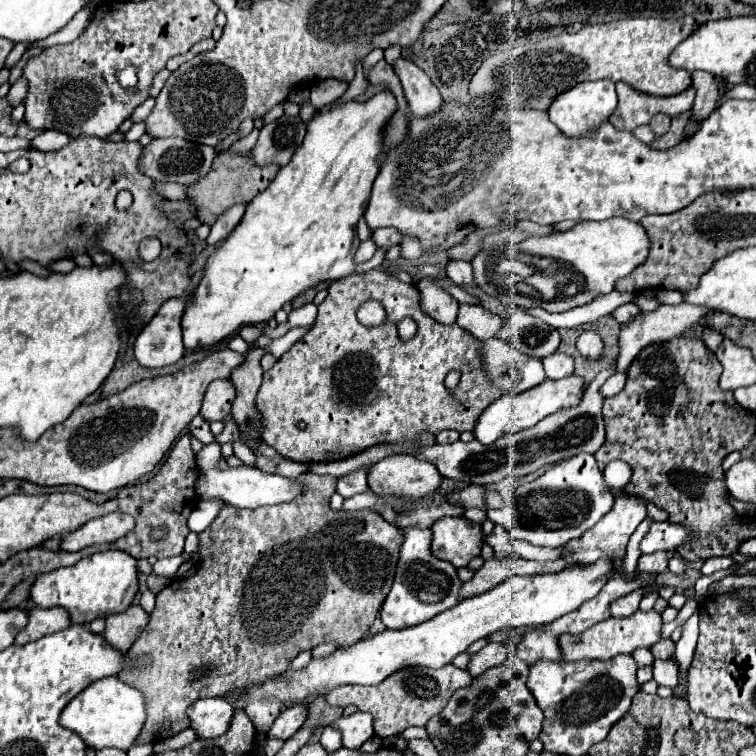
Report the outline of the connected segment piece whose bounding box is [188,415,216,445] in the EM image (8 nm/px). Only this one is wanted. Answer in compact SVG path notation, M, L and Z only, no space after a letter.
M200 415L188 425L188 431L190 431L196 439L200 439L204 445L216 441L216 437L214 437L212 431L210 431L210 423L208 423L204 417L200 417Z

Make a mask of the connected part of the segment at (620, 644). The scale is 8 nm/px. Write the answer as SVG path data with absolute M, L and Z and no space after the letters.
M652 609L652 611L636 611L634 615L626 617L626 619L606 619L602 623L596 623L594 627L590 627L588 631L580 633L580 635L562 635L558 639L560 649L562 649L562 661L580 661L580 659L614 659L616 655L622 653L632 653L638 647L652 647L658 639L660 639L660 627L662 627L662 619L660 615Z

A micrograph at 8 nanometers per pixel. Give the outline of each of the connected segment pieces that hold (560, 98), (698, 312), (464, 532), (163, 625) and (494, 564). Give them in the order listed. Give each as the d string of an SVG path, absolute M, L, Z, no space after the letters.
M608 79L584 81L568 89L564 95L556 95L556 99L552 101L552 107L548 107L548 113L552 123L556 123L562 133L566 133L568 137L582 137L590 129L596 129L600 123L604 123L612 115L616 105L618 105L618 99L616 99L616 89L612 81Z
M680 303L680 305L660 305L654 311L648 313L638 313L632 321L624 323L620 333L618 333L618 343L620 343L620 355L618 355L618 371L626 373L626 369L632 365L632 361L636 359L636 355L658 341L668 341L674 337L680 337L684 333L698 333L700 327L700 319L706 317L708 311L704 307L696 307L696 305L688 305L688 303Z
M444 517L432 525L432 555L454 563L454 567L466 567L470 559L480 555L484 545L482 525L470 523L464 517Z
M308 473L302 477L306 489L304 493L290 501L290 503L280 503L280 505L272 505L272 507L258 507L258 509L242 509L236 511L230 505L224 505L220 515L214 519L214 523L200 533L200 551L198 551L198 571L192 577L186 579L174 579L170 581L168 587L164 587L158 595L156 595L156 607L150 613L150 621L146 625L146 629L142 631L142 635L134 641L134 645L130 647L128 655L140 657L140 655L148 655L152 657L152 663L144 669L134 669L134 667L126 667L124 671L120 671L118 679L122 683L128 683L130 687L136 687L142 691L144 701L146 701L146 721L144 727L140 731L140 739L136 739L134 745L142 745L142 743L156 743L162 741L166 737L172 737L176 733L180 733L182 729L188 727L188 717L186 717L186 709L196 701L196 699L204 699L204 697L224 697L236 689L244 689L256 683L264 683L266 679L284 673L292 659L304 651L304 649L314 649L320 643L326 641L336 641L338 647L348 647L356 641L360 641L366 631L370 629L370 625L374 623L384 597L390 591L392 579L394 579L394 571L396 571L396 559L400 553L400 543L404 541L404 533L402 529L390 525L388 521L384 521L380 515L376 515L374 511L332 511L330 509L330 497L336 491L336 481L330 475L314 475Z
M508 557L508 559L490 559L486 561L470 581L466 581L460 587L460 597L468 599L478 593L484 593L496 585L500 585L504 579L512 575L538 575L538 573L556 573L564 569L564 559L558 559L554 563L536 563L536 561L526 561L520 557Z

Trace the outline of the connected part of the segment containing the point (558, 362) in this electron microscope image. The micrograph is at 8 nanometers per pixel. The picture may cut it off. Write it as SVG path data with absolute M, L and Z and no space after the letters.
M552 353L548 357L542 359L544 363L544 371L546 371L546 377L548 379L564 379L568 375L574 373L574 359L566 353Z

